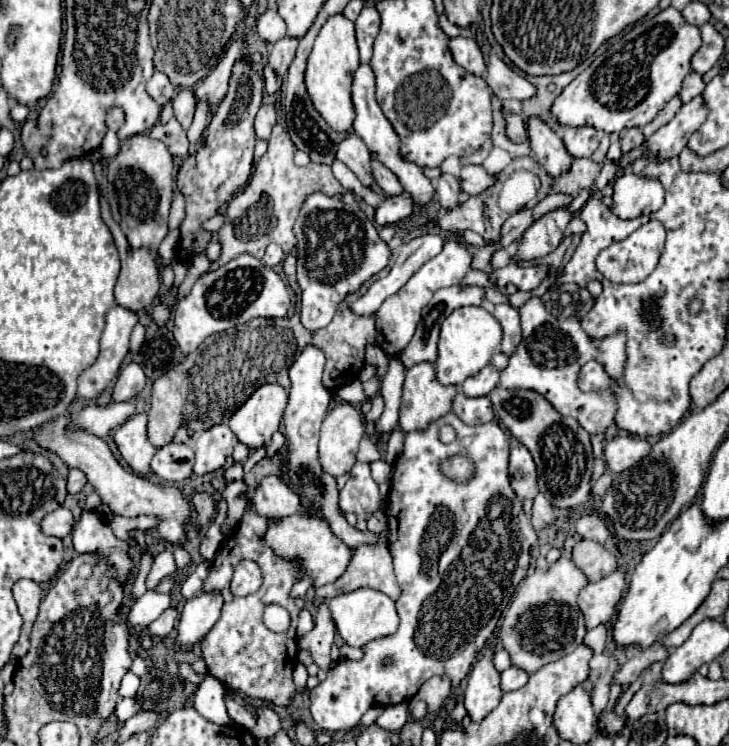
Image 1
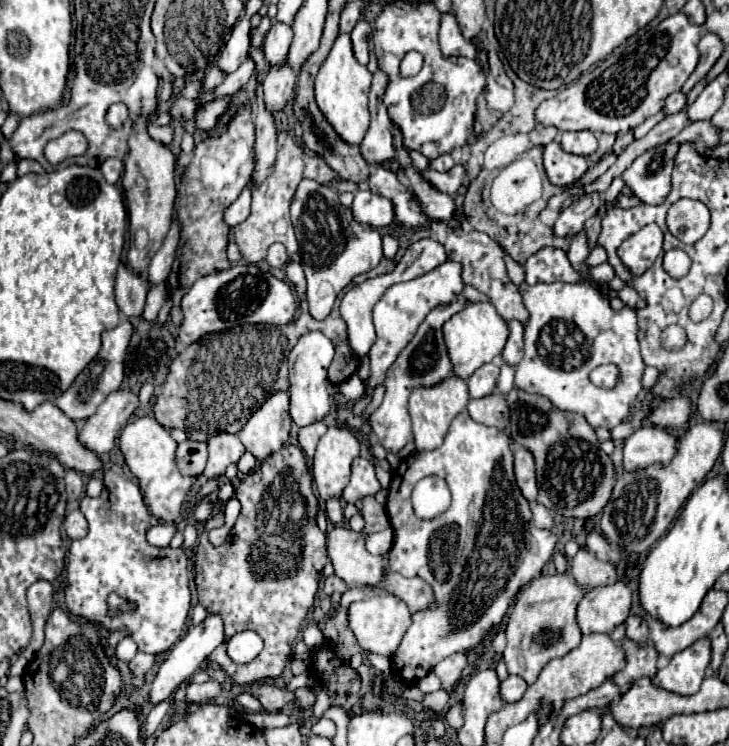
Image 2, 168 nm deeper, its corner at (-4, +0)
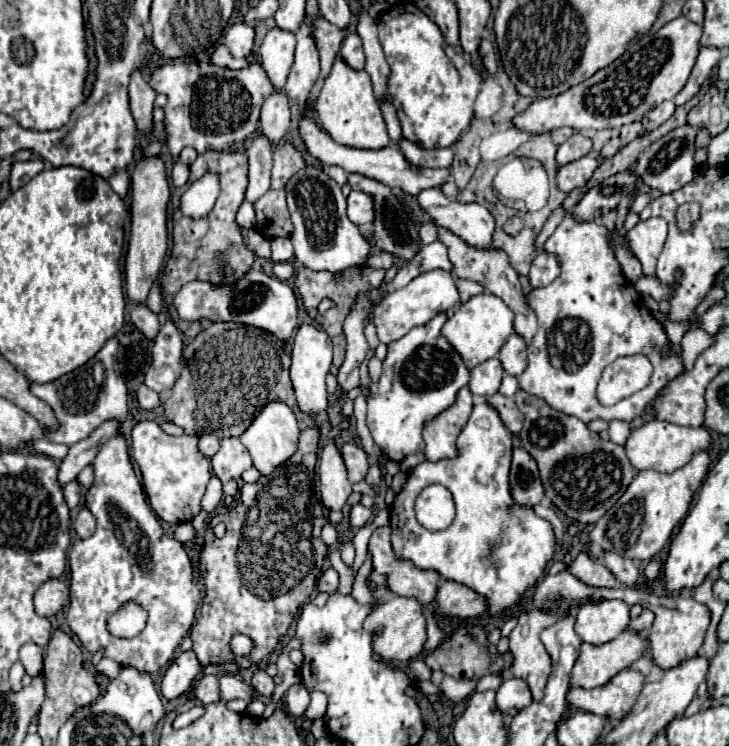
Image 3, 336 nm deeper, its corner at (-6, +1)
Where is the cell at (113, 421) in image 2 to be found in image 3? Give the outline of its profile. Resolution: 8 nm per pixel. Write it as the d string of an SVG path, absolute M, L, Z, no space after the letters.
M108 420L108 422L104 422L100 428L96 428L86 440L70 446L70 452L68 452L68 456L62 460L60 470L58 470L58 484L64 488L68 482L76 480L78 472L80 472L84 466L92 464L92 460L96 458L100 446L102 446L108 438L112 438L112 436L116 434L116 430L118 430L118 422L116 422L116 420Z

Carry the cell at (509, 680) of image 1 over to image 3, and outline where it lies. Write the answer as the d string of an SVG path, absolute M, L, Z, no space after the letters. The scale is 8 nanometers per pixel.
M512 676L502 680L502 686L496 692L496 706L500 708L504 718L510 720L512 716L516 716L516 712L524 710L530 702L532 702L530 688L524 680Z

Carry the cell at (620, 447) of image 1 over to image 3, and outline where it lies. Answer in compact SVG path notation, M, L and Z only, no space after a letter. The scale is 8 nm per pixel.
M652 420L652 422L642 424L640 428L636 428L630 434L626 442L626 454L636 470L656 470L656 472L672 474L678 468L682 468L684 464L688 464L688 460L692 460L696 452L704 452L710 446L712 446L712 438L704 426L688 428L688 426L672 424L672 422Z

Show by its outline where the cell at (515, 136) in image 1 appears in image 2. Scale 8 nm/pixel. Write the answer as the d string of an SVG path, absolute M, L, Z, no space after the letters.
M538 127L530 133L530 143L532 145L546 145L556 139L556 129L552 127Z

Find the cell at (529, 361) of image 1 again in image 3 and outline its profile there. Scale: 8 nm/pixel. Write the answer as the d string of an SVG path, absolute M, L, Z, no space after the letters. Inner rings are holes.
M566 212L556 232L544 244L544 250L548 254L558 254L560 276L544 288L534 288L532 294L528 296L528 304L538 316L538 334L528 346L528 366L518 376L518 384L528 394L542 398L550 408L576 416L584 424L596 418L602 418L606 422L612 422L612 420L632 422L646 408L646 404L666 386L666 382L674 380L684 370L682 358L674 350L672 342L668 340L664 326L654 318L646 302L640 302L640 294L624 278L610 240L612 240L612 230L608 230L606 226L600 226L596 222L578 222L572 212ZM630 354L644 354L650 358L654 366L650 384L644 390L616 402L614 406L602 406L596 398L596 386L602 370L616 358L630 356Z

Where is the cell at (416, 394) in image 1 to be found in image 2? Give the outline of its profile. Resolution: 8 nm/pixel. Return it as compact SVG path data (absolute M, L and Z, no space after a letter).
M450 375L446 381L440 381L438 385L430 387L418 387L410 395L410 417L412 417L412 429L414 429L414 443L416 449L436 449L442 445L444 435L452 423L452 419L464 411L468 403L468 385L464 379Z

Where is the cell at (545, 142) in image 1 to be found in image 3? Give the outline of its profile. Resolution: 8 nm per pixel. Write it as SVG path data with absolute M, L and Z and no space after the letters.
M592 154L580 158L580 160L576 160L576 162L570 162L570 164L562 166L562 168L558 170L558 174L556 174L558 188L568 194L568 192L572 192L574 188L584 186L584 184L590 180L590 176L594 174L596 168L598 168L598 160L596 160Z

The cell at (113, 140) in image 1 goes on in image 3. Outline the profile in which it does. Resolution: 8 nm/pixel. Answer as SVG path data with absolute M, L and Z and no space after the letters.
M124 170L116 172L116 174L110 178L110 186L112 186L112 190L114 190L118 196L126 196L126 194L128 194L128 188L130 188L130 176L128 176L128 172L124 172Z

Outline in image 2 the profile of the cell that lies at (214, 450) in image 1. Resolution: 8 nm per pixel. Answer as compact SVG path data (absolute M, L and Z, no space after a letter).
M218 433L208 439L208 463L204 475L208 479L222 477L230 463L236 463L244 453L244 445L240 443L238 435L232 433Z

